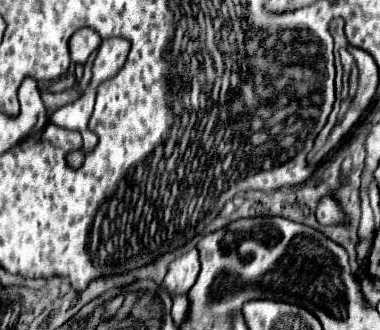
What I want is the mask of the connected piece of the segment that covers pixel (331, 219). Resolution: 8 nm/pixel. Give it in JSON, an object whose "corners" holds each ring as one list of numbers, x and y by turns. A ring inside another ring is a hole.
{"corners":[[332,195,320,199,320,207,316,207,316,219,322,225,346,225,348,217]]}

